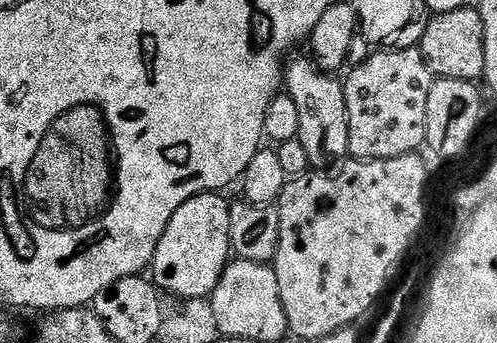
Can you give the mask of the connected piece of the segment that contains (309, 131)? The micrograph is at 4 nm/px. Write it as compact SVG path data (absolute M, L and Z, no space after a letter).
M312 59L288 61L283 81L284 91L295 98L299 109L299 134L297 141L307 150L309 167L313 170L332 168L349 156L349 127L345 85L336 75L323 72Z

